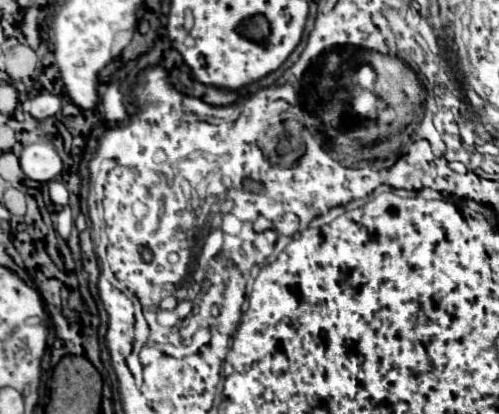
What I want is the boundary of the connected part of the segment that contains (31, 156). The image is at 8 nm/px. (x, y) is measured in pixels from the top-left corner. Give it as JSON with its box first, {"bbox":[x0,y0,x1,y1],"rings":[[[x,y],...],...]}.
{"bbox":[19,140,63,182],"rings":[[[39,140],[39,142],[35,142],[35,144],[25,146],[23,152],[21,152],[19,162],[21,162],[21,168],[23,168],[23,172],[27,174],[27,178],[37,180],[37,182],[47,182],[49,178],[55,178],[55,174],[59,174],[59,172],[53,172],[53,170],[61,170],[61,168],[63,168],[63,162],[61,162],[59,154],[57,154],[53,142],[49,142],[49,140]]]}

